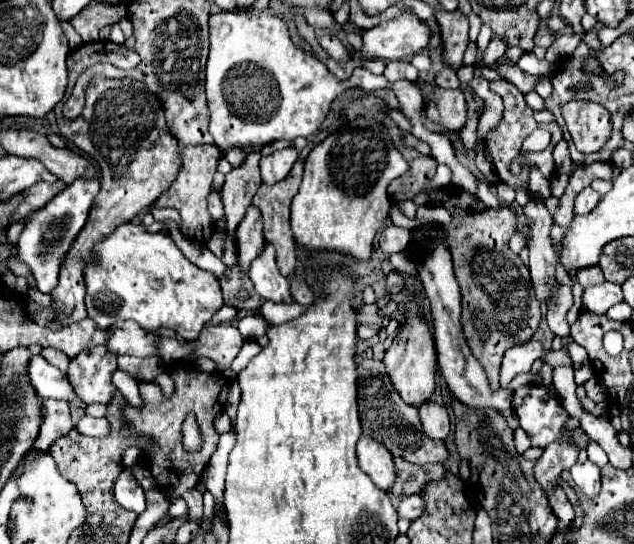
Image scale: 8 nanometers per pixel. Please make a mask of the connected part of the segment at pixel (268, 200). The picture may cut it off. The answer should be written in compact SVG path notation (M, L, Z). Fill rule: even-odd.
M296 161L292 171L290 171L290 175L282 183L262 185L258 189L258 193L254 195L254 201L252 201L252 205L256 205L262 211L264 235L266 235L266 241L272 243L276 247L276 251L278 251L278 267L280 267L284 277L288 277L288 273L296 265L296 243L292 241L292 229L290 229L290 203L292 203L294 195L298 193L300 181L302 181L302 161Z

